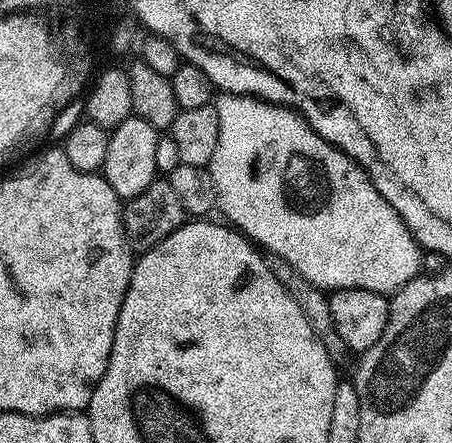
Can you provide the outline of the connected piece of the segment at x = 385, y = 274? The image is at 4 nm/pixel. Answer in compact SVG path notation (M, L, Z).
M222 93L216 99L215 105L219 112L219 144L215 147L215 156L211 156L208 167L215 180L217 210L228 225L240 230L246 238L252 240L262 251L268 252L272 257L287 260L287 264L291 264L291 268L295 268L304 278L311 280L311 284L321 287L326 292L334 290L380 291L385 288L381 286L400 288L422 273L423 251L411 236L411 232L405 221L399 216L399 212L395 212L395 208L391 208L391 204L387 204L387 200L383 200L383 196L377 191L375 184L371 184L367 172L360 164L351 160L327 140L323 140L323 136L319 136L313 131L297 111L291 110L287 106L278 106L276 102L263 102L259 98L250 98L247 94Z

